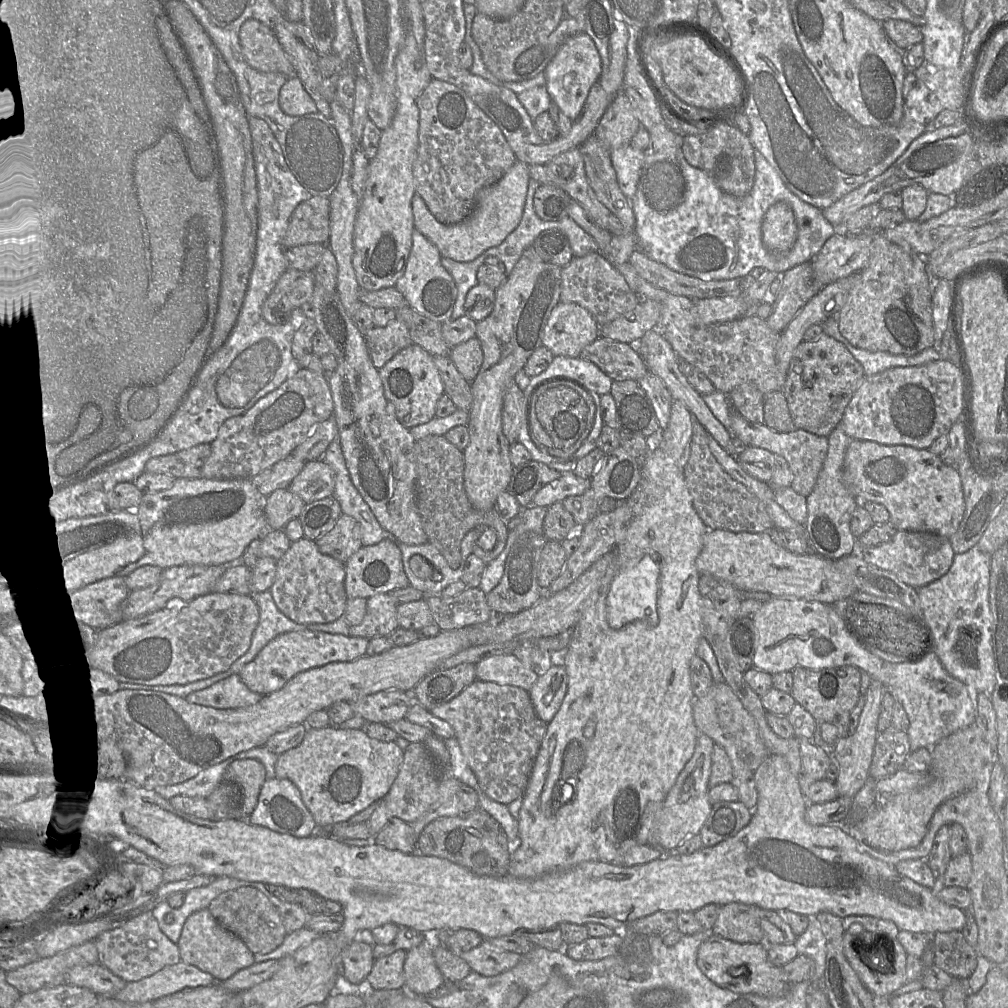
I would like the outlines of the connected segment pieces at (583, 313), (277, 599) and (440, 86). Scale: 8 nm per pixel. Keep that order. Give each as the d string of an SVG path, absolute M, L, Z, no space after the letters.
M558 302L545 325L542 343L554 356L576 358L585 346L600 336L599 327L584 307Z
M306 537L291 543L288 551L276 563L276 575L269 589L277 608L287 618L299 624L328 624L343 617L348 597L345 591L345 564L322 554L315 541Z
M433 78L419 96L417 105L419 143L413 162L415 191L439 222L446 225L460 223L472 213L478 191L501 179L515 163L515 154L499 127L459 87Z

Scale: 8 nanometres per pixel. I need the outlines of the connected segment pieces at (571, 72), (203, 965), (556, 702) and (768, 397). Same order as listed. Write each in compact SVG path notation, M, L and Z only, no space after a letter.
M586 32L570 37L560 46L544 70L546 89L551 101L557 104L568 118L576 120L591 87L599 81L601 72L601 56L591 37Z
M207 908L194 912L186 919L177 946L182 962L211 974L217 983L255 963L254 954L246 944L234 933L222 927Z
M552 665L539 677L529 690L530 698L538 717L547 724L560 709L568 689L565 666Z
M776 390L764 395L764 424L774 431L783 433L797 429L783 390Z

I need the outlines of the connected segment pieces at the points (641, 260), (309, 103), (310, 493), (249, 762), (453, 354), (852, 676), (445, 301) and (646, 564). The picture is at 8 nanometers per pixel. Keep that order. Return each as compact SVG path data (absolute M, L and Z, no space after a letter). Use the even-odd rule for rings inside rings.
M640 249L633 251L628 262L642 278L653 285L672 294L682 295L695 301L743 294L738 278L704 281L678 273L664 264L649 258Z
M297 75L290 77L283 84L279 103L283 112L291 116L302 116L318 111L315 101Z
M318 459L306 462L288 489L309 504L333 496L334 486L333 470L323 459Z
M256 759L235 760L227 767L224 782L236 784L242 793L240 818L247 818L252 813L266 779L265 767Z
M473 337L456 345L451 348L449 356L459 373L471 383L476 378L483 362L483 351L479 339Z
M852 665L818 671L797 667L792 671L792 674L793 689L791 695L796 703L800 704L812 715L816 722L813 741L832 757L837 747L847 738L850 713L861 695L861 670ZM825 722L832 723L838 728L837 736L832 743L827 743L822 738L821 726Z
M415 228L405 272L395 287L403 294L406 303L419 314L443 324L451 320L457 299L457 286L452 275L442 265L441 258L439 249Z
M655 555L642 556L631 567L622 567L614 576L606 599L607 622L613 629L644 620L650 625L658 624L657 601L661 564Z

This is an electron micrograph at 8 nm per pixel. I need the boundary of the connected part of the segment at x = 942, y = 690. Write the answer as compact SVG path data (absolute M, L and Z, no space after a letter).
M934 651L918 660L891 663L891 677L884 686L907 713L910 753L920 748L930 751L942 739L975 723L977 692L952 677Z

